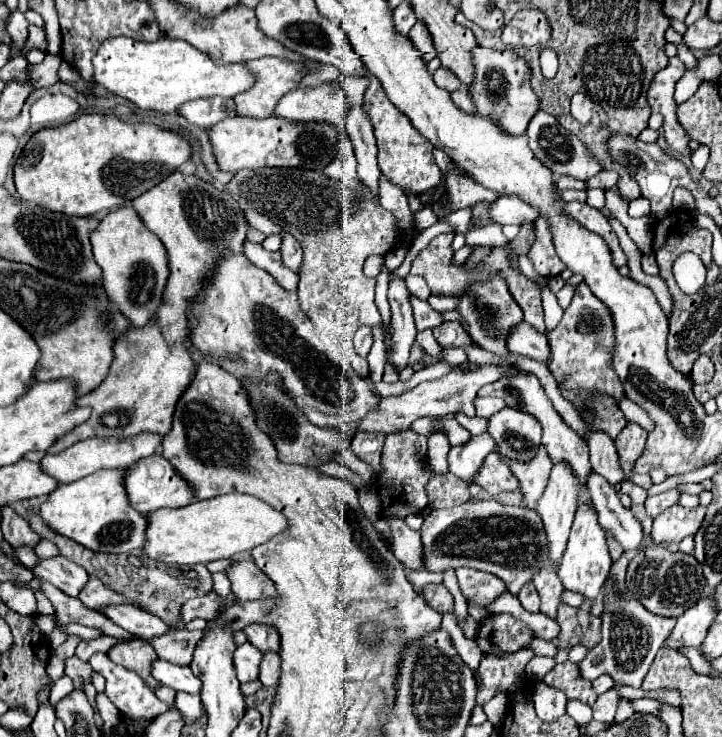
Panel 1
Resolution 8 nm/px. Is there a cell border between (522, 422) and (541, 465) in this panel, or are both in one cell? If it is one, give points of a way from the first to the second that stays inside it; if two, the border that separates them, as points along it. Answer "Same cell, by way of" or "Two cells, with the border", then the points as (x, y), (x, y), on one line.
Two cells, with the border (504, 459), (512, 459), (520, 462), (532, 461), (537, 456), (540, 446), (542, 446)

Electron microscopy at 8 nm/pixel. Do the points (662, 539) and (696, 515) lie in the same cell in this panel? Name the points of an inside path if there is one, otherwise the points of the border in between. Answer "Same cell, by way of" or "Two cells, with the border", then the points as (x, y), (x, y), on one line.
Same cell, by way of (680, 531)

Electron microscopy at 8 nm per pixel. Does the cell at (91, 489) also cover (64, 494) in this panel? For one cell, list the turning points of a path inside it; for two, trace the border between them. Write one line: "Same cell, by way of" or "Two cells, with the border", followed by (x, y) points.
Same cell, by way of (78, 492)

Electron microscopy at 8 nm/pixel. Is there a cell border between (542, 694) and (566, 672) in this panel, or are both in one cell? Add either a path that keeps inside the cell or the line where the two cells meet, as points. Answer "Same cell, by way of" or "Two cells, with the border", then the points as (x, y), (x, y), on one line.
Two cells, with the border (542, 681), (543, 683), (545, 683), (545, 685), (549, 685), (549, 687), (554, 687), (555, 689), (564, 691), (566, 693), (568, 700)

